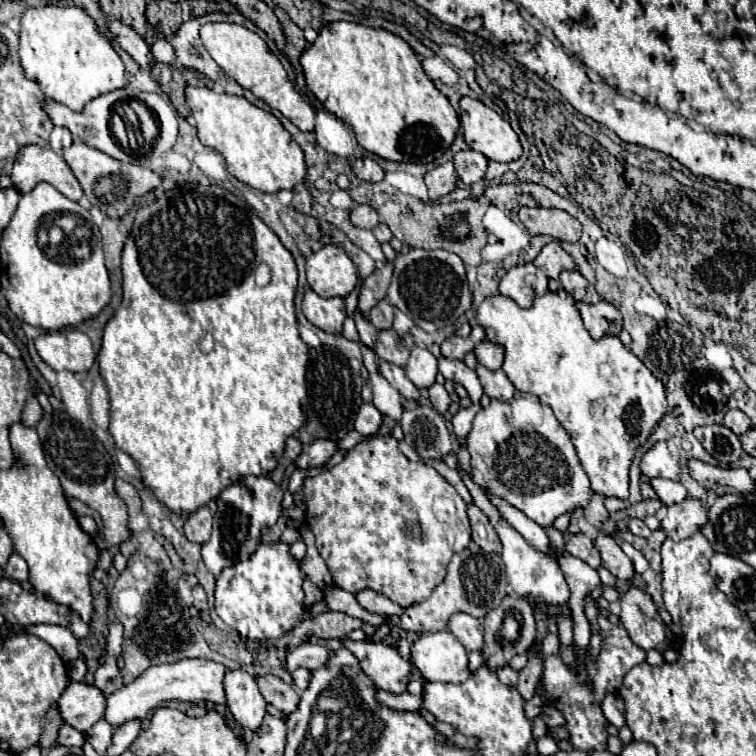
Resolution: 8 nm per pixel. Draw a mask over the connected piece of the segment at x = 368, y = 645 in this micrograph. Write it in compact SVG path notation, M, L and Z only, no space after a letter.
M342 639L342 647L352 651L362 671L372 679L378 689L400 695L410 681L410 661L404 659L394 647L374 641L350 641Z

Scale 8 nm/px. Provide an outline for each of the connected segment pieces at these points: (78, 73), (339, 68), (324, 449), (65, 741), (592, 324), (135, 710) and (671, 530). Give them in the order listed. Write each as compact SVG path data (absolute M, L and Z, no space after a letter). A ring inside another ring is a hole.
M30 7L22 15L20 63L28 79L36 81L42 93L74 111L82 111L88 101L114 89L126 87L124 63L112 43L98 33L96 23L78 7Z
M326 23L320 29L318 39L302 53L300 63L306 77L306 87L316 95L324 109L352 127L358 143L366 151L386 161L428 165L442 157L444 151L454 143L456 131L460 127L458 115L450 101L428 79L420 59L402 37L386 29L372 29L360 23Z
M316 439L298 459L296 465L302 469L312 469L328 463L328 459L338 451L336 441L326 441L326 439Z
M64 725L60 729L60 735L58 735L60 745L78 745L78 747L82 747L84 741L86 741L86 735L82 731L74 729L72 725Z
M578 301L576 309L594 341L604 335L618 335L622 331L622 315L608 301L598 301L596 305L586 305Z
M186 659L176 663L164 663L150 667L146 673L142 673L136 681L130 685L122 685L114 693L108 695L106 703L106 721L112 727L120 727L122 723L130 719L146 719L148 711L154 709L160 701L182 701L182 703L198 703L198 701L210 701L210 703L224 703L224 675L226 667L222 663L210 661L210 659Z
M686 497L682 503L670 505L666 517L660 521L662 531L672 541L682 541L694 535L702 525L706 525L706 507L702 501Z

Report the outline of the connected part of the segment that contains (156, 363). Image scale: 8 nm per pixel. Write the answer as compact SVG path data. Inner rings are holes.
M178 185L166 191L152 205L140 207L132 233L122 251L122 275L124 275L124 297L116 315L108 321L104 329L102 349L98 353L100 375L106 383L110 397L110 435L118 449L128 453L136 465L140 465L142 483L150 489L158 501L162 501L176 515L190 515L202 505L208 505L222 489L240 481L238 475L268 475L276 469L284 443L294 435L304 423L304 409L308 403L306 393L306 363L308 347L298 335L298 323L294 315L294 293L298 285L296 263L292 253L280 243L278 235L256 217L252 207L236 197L234 193L218 185ZM266 263L272 269L272 279L266 287L256 287L254 269Z

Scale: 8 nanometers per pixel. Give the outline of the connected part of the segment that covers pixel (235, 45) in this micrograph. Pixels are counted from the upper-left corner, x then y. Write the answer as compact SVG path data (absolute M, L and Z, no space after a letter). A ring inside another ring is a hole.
M206 23L200 29L200 39L212 59L222 67L222 71L238 81L244 89L252 91L260 99L264 99L272 109L278 109L284 117L288 117L300 131L312 131L314 129L314 111L312 107L296 93L292 83L288 81L286 69L282 67L280 59L268 49L266 41L256 35L254 31L248 31L242 25L234 23Z

